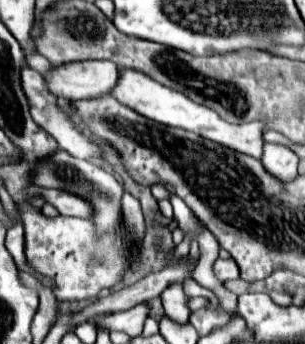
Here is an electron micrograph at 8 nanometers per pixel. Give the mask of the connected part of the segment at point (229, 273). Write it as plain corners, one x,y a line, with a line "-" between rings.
217,258
215,266
213,266
213,272
215,272
217,280
221,280
221,282
239,278
239,268
237,268
235,260
221,260
221,258

